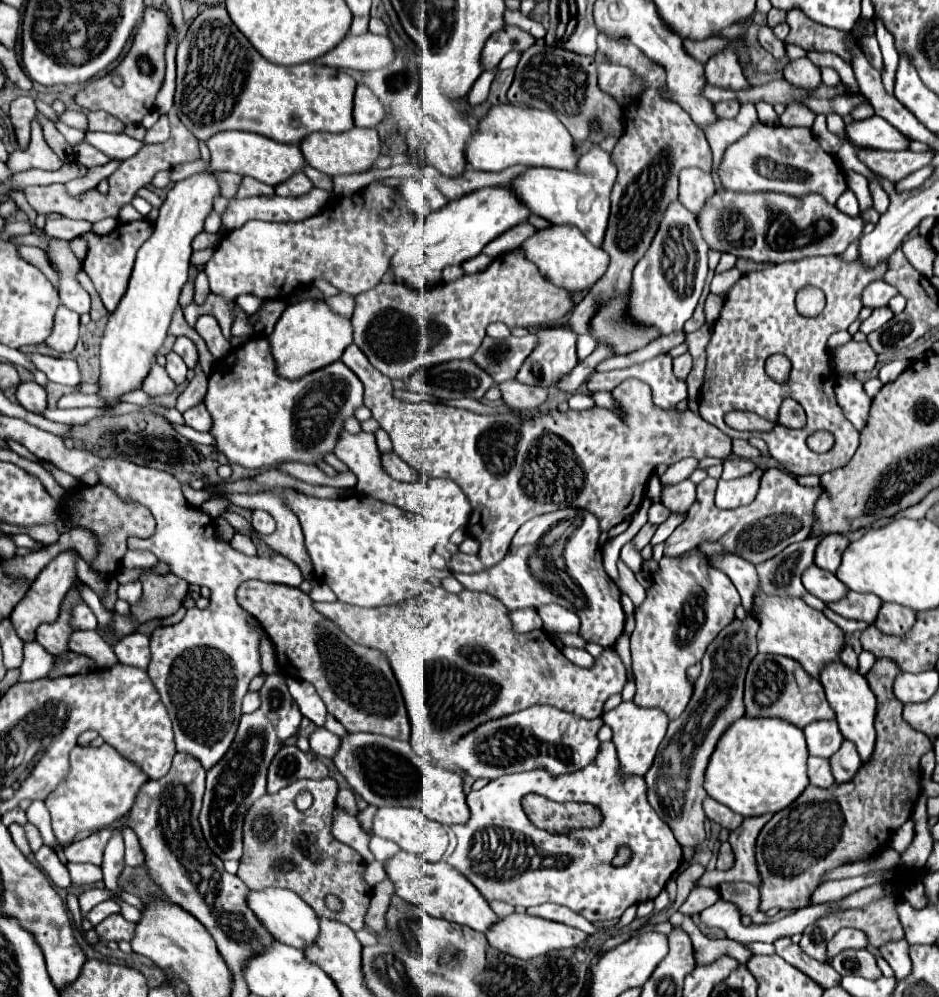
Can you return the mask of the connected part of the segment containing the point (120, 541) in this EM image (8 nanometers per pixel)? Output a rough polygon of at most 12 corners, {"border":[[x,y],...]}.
{"border":[[105,484],[79,486],[63,514],[97,532],[93,568],[113,576],[127,536],[151,536],[155,520]]}

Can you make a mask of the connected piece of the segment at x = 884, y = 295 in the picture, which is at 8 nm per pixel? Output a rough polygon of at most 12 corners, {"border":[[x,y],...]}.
{"border":[[883,280],[863,290],[863,306],[875,310],[887,306],[897,290]]}

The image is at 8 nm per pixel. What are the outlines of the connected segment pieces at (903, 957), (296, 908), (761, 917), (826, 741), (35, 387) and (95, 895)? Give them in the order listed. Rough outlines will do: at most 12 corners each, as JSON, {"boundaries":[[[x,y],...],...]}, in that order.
{"boundaries":[[[893,940],[879,946],[881,956],[901,980],[911,972],[909,944]],[[283,888],[253,890],[247,904],[277,942],[305,950],[319,916]],[[719,884],[721,898],[733,902],[755,923],[769,923],[791,913],[767,918],[759,910],[761,896],[751,884]],[[835,720],[803,728],[809,754],[831,758],[845,740]],[[37,382],[17,388],[19,404],[35,414],[47,410],[47,392]],[[89,888],[79,894],[81,928],[91,930],[87,920],[95,904],[109,898],[105,888]]]}

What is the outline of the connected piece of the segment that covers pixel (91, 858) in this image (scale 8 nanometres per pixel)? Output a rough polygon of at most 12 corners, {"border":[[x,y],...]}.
{"border":[[105,828],[65,848],[69,862],[101,864],[114,830]]}

